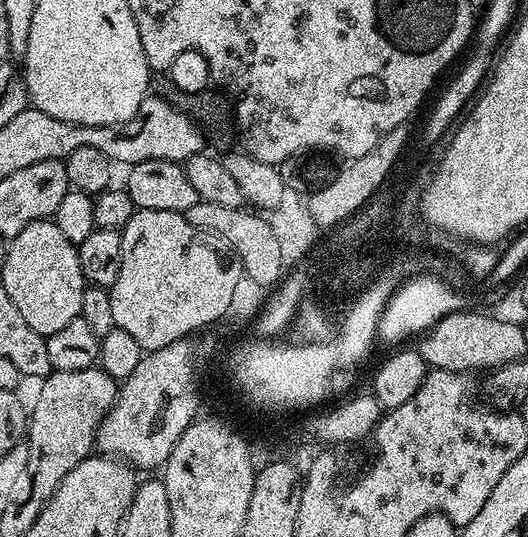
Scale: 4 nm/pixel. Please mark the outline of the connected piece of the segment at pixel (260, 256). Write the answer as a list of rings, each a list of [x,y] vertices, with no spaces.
[[[197,200],[195,206],[191,206],[183,214],[187,222],[191,222],[191,226],[200,228],[206,234],[212,234],[232,248],[237,259],[241,261],[242,273],[250,276],[252,281],[259,282],[260,286],[269,290],[282,279],[287,264],[283,260],[282,251],[279,250],[278,239],[275,238],[270,221],[264,215],[248,207],[218,206],[215,202],[206,200]]]

